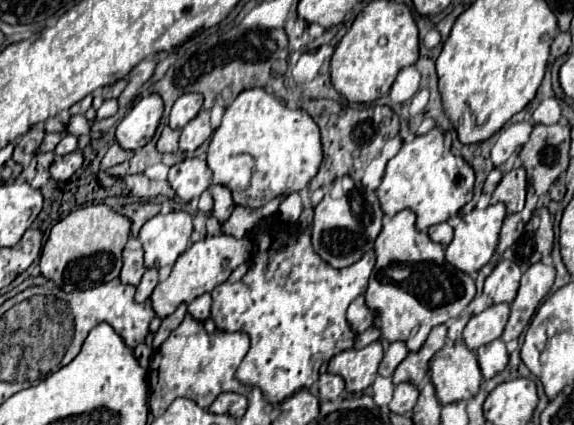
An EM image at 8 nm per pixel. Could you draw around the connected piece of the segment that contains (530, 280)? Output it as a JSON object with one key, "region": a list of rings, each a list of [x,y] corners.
{"region":[[[537,262],[523,272],[521,286],[517,290],[513,304],[511,304],[509,322],[507,322],[505,332],[501,336],[503,342],[519,338],[523,328],[533,318],[541,300],[549,294],[553,280],[555,280],[555,268],[551,264],[545,264],[545,262]]]}

